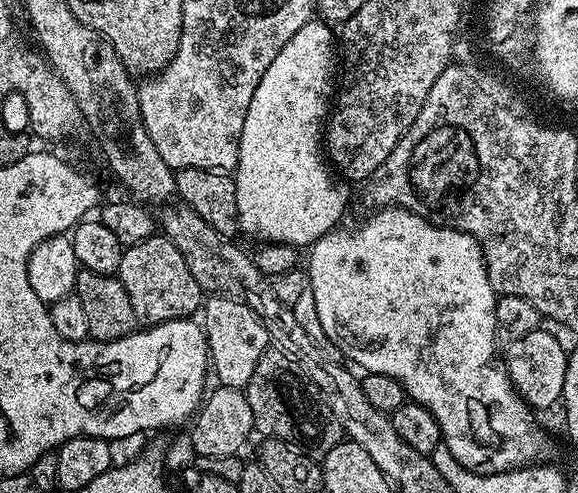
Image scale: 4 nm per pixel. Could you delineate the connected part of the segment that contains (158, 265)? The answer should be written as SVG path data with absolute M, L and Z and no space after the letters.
M162 235L126 246L117 276L129 295L129 303L133 303L136 322L144 326L160 325L182 317L194 318L205 300L205 291L197 279L193 279L189 263L185 263L181 251L177 251L174 243Z

